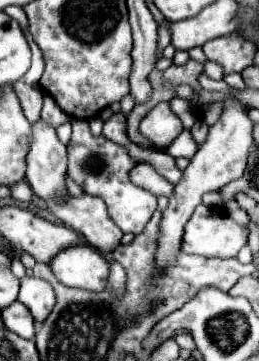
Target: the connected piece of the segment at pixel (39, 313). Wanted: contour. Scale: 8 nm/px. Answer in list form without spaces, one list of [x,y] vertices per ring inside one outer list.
[[[25,276],[21,280],[19,302],[23,302],[31,310],[37,324],[43,324],[55,306],[55,294],[47,280]]]

